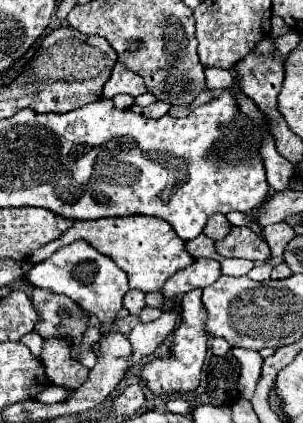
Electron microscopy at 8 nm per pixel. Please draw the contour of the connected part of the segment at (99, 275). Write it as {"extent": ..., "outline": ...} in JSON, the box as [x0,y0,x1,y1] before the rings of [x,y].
{"extent":[22,241,130,329],"outline":[[[76,241],[72,245],[58,249],[52,257],[26,271],[22,279],[32,287],[72,297],[86,313],[96,315],[104,325],[104,329],[108,329],[114,323],[118,311],[122,309],[122,297],[130,289],[126,273],[112,259],[108,259],[106,255],[102,255],[84,241]]]}

